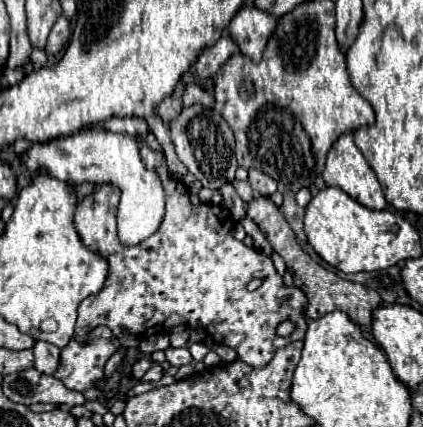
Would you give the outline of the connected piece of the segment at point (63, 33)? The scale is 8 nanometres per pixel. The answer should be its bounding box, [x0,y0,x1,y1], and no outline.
[45,17,69,55]

